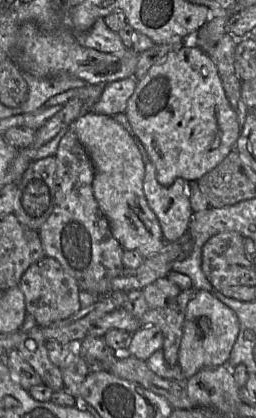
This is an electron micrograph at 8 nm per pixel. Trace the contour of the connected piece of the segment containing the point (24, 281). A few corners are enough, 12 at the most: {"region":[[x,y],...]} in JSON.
{"region":[[45,256],[18,287],[40,327],[81,309],[81,289]]}

